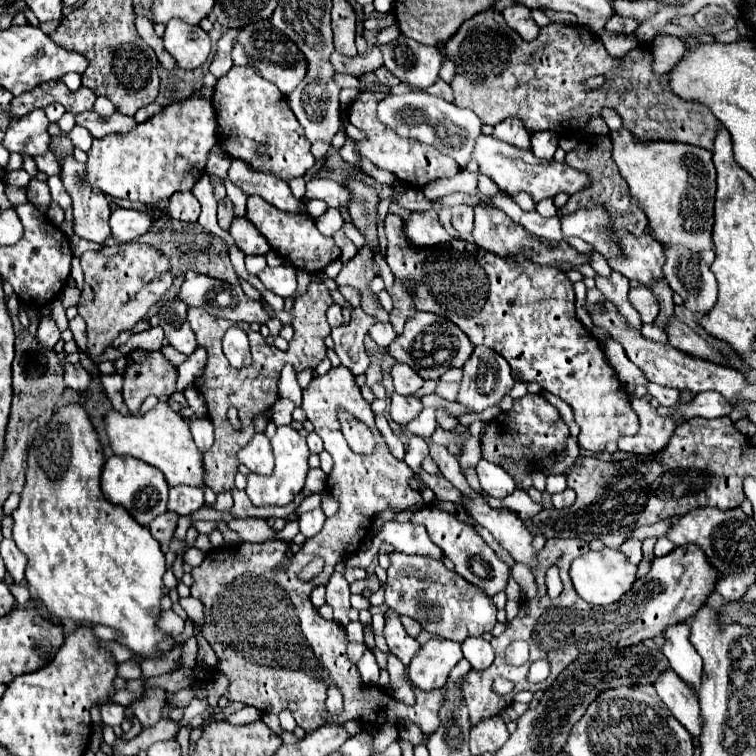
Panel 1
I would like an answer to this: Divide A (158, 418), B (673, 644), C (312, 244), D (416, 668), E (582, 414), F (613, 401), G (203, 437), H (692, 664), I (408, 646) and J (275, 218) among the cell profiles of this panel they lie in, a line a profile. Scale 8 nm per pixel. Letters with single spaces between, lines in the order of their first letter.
A
B H
C J
D
E F
G
I

